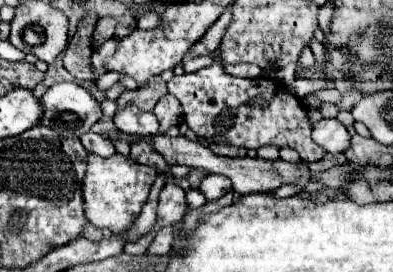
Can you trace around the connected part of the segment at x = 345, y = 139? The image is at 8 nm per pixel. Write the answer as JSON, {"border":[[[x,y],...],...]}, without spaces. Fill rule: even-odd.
{"border":[[[323,118],[317,124],[313,124],[311,138],[323,150],[337,154],[337,152],[345,152],[345,146],[349,146],[349,138],[351,136],[349,136],[347,128],[339,120]]]}

